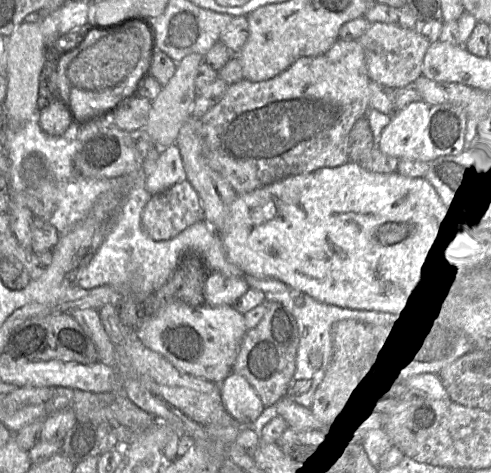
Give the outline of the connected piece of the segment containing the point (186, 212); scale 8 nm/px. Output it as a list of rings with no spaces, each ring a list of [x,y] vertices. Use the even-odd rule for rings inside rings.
[[[184,179],[151,195],[142,212],[141,226],[151,239],[162,241],[203,220],[201,200],[191,183]]]

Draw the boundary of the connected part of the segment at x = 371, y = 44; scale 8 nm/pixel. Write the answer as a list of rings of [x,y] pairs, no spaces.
[[[371,23],[357,41],[365,51],[367,72],[372,81],[398,89],[413,85],[422,75],[423,60],[430,42],[415,29],[405,29],[399,24]]]

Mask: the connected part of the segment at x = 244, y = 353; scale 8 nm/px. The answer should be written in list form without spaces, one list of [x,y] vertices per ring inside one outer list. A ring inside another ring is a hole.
[[[265,299],[264,312],[257,325],[247,331],[238,349],[233,371],[242,375],[255,389],[264,406],[276,403],[288,389],[287,385],[295,370],[297,347],[299,344],[298,326],[289,308],[279,300]]]

